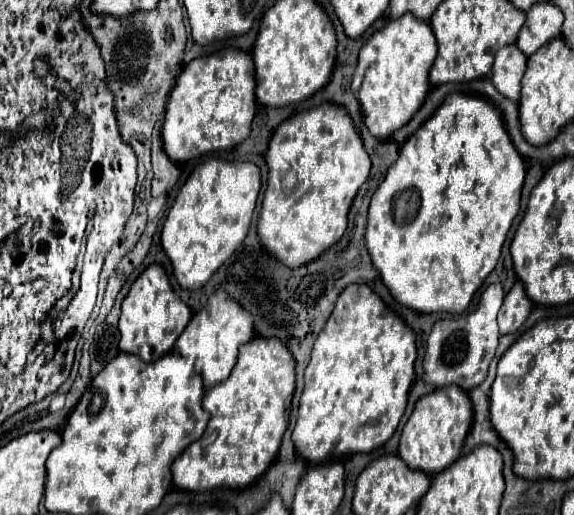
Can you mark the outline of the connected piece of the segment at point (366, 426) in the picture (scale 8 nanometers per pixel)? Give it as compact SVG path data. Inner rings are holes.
M351 284L339 296L339 302L321 330L311 362L305 370L305 388L301 394L293 444L297 454L311 462L335 462L349 454L365 454L383 446L397 430L407 406L407 394L415 380L413 362L417 358L413 330L365 284Z

